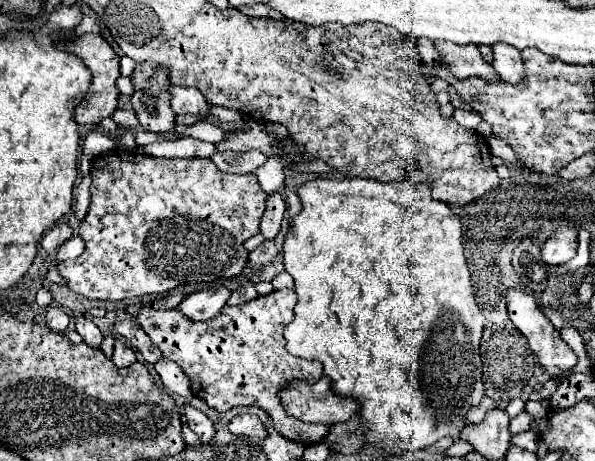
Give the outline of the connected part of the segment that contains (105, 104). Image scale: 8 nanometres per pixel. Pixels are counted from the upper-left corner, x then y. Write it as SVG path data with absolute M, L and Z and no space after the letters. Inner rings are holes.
M87 33L87 35L81 35L81 37L73 39L73 41L63 43L63 51L65 49L69 53L81 57L85 61L85 65L89 67L89 71L93 73L91 93L75 109L75 121L79 125L97 125L101 119L111 117L113 111L117 109L117 103L119 103L119 89L115 85L117 77L121 75L119 73L119 55L113 51L113 47L101 35L95 35L95 33Z

